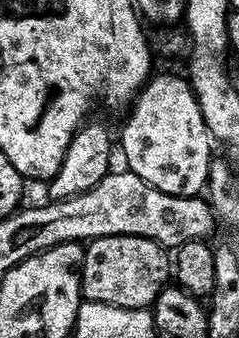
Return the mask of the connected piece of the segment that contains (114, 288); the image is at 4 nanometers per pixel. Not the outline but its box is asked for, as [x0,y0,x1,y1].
[82,236,172,310]

